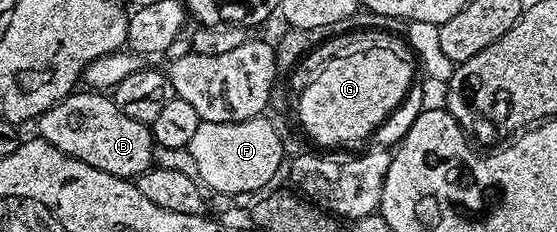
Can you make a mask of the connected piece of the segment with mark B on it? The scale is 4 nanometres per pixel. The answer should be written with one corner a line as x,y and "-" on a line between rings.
93,90
73,91
42,116
39,116
36,126
38,126
37,135
41,139
47,140
52,146
56,146
56,150
113,176
137,178
143,172
147,172
156,160
156,145
149,127
136,122
136,118
128,118
128,114
124,114
124,110
117,108
109,95

